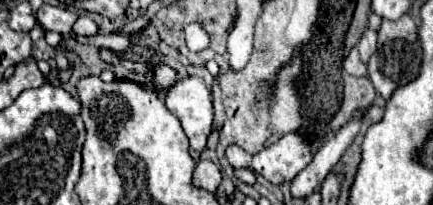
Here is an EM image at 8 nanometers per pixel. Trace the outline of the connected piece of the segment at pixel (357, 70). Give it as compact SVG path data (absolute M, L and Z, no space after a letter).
M353 48L353 50L349 52L349 56L345 58L343 68L345 68L345 72L351 74L351 76L367 76L367 66L361 62L361 58L359 58L359 54L357 54L355 48Z

